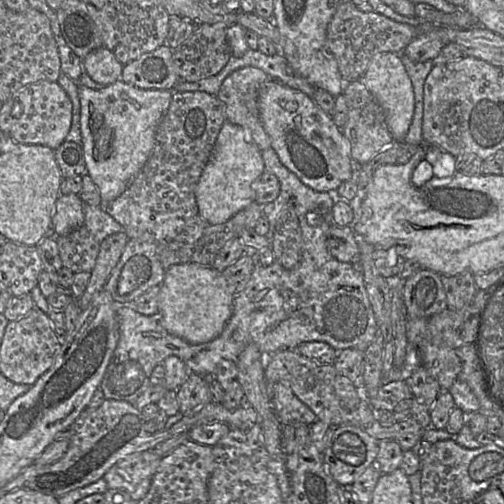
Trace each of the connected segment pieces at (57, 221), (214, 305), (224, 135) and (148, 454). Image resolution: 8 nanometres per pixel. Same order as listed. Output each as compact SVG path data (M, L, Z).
M60 195L52 216L52 229L55 234L62 236L83 225L84 213L79 195Z
M197 263L173 265L166 270L164 280L159 288L158 313L163 318L164 328L190 344L210 342L221 335L233 312L235 289L230 285L223 273L212 266Z
M225 121L196 186L198 215L212 225L227 222L255 202L252 184L264 172L262 151L250 141L243 128Z
M149 450L133 453L114 464L103 478L108 489L121 490L138 502L149 491L162 458Z

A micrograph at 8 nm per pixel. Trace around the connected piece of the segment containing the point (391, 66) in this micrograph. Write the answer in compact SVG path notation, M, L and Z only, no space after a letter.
M393 52L376 54L370 60L365 74L358 80L367 87L383 109L386 123L394 140L405 142L414 115L415 96L412 82L400 56Z

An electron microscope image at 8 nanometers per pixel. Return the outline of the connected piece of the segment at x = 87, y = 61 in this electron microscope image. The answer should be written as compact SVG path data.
M104 46L83 59L83 69L91 79L104 87L121 79L124 65Z

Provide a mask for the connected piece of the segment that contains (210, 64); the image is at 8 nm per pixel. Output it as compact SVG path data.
M222 23L203 24L178 48L173 50L176 72L182 81L197 82L218 74L232 56L226 35L227 26Z

